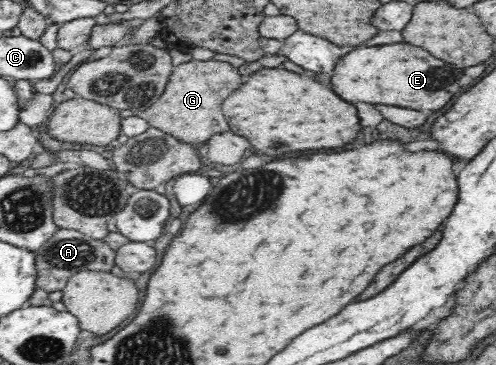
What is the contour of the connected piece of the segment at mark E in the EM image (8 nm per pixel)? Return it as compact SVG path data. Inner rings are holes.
M395 43L395 45L381 45L381 47L355 47L333 69L331 89L337 91L337 95L345 101L365 101L365 103L373 103L373 105L395 105L395 107L407 107L407 109L415 109L415 111L437 111L437 109L445 107L457 95L457 91L461 87L459 79L463 75L461 69L457 69L441 59L435 59L425 49L413 47L409 43Z

